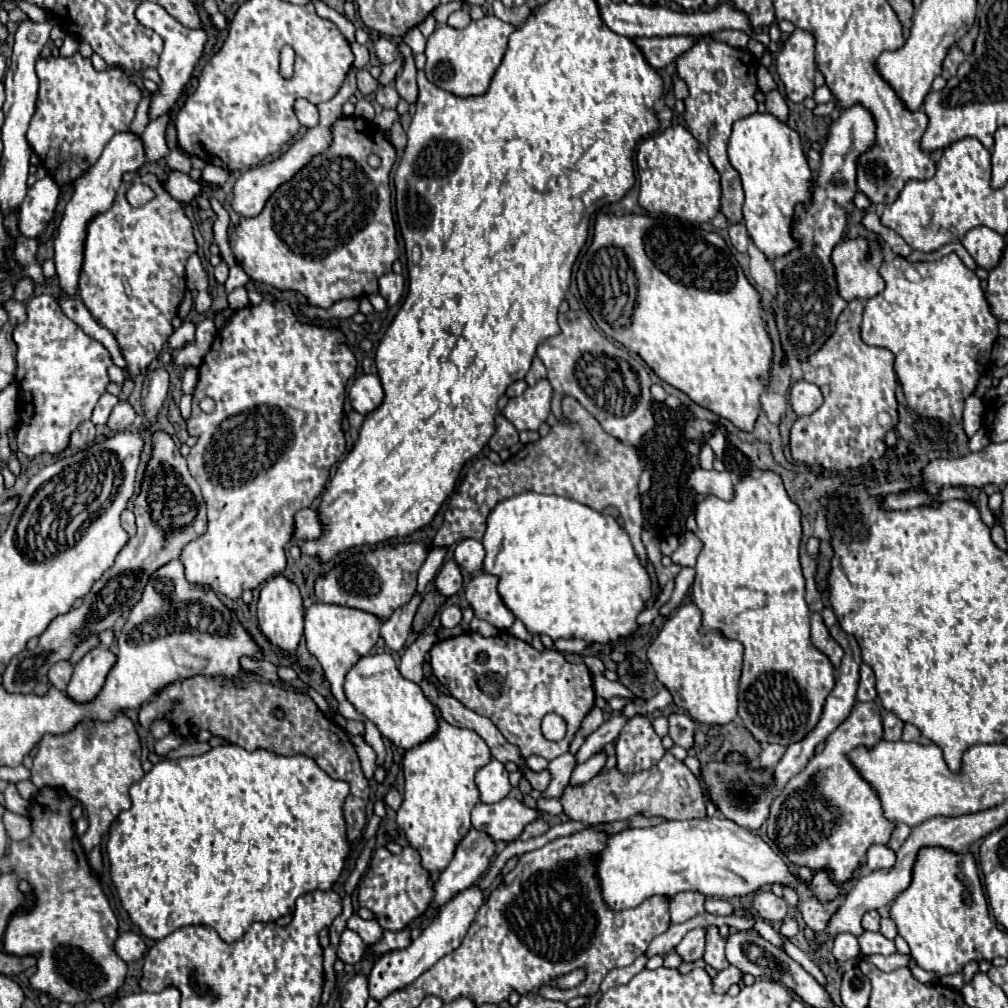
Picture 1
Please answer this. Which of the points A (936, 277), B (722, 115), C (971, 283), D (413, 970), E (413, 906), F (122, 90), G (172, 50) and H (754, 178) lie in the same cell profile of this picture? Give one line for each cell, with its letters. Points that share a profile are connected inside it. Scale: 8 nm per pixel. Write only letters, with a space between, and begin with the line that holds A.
A C
B
D
E
F
G
H

